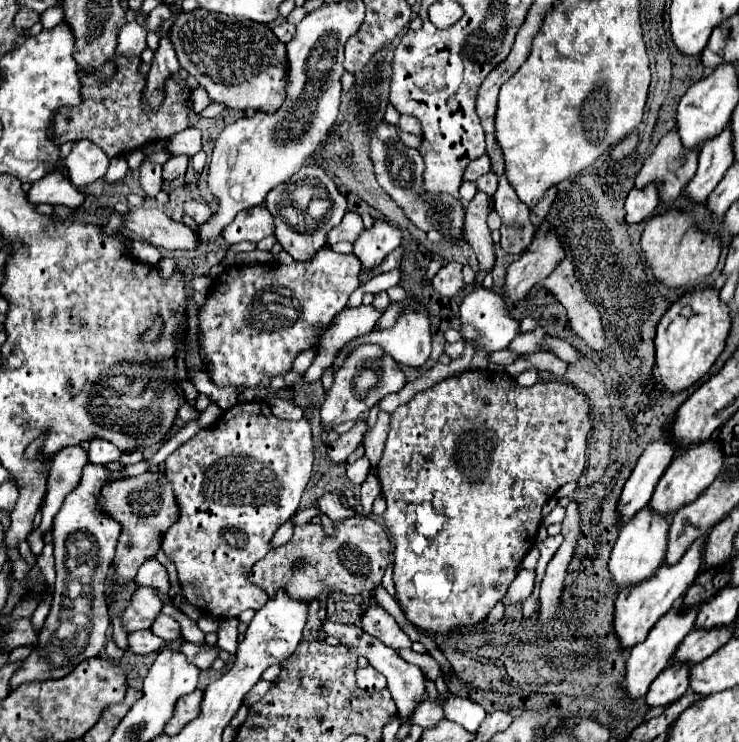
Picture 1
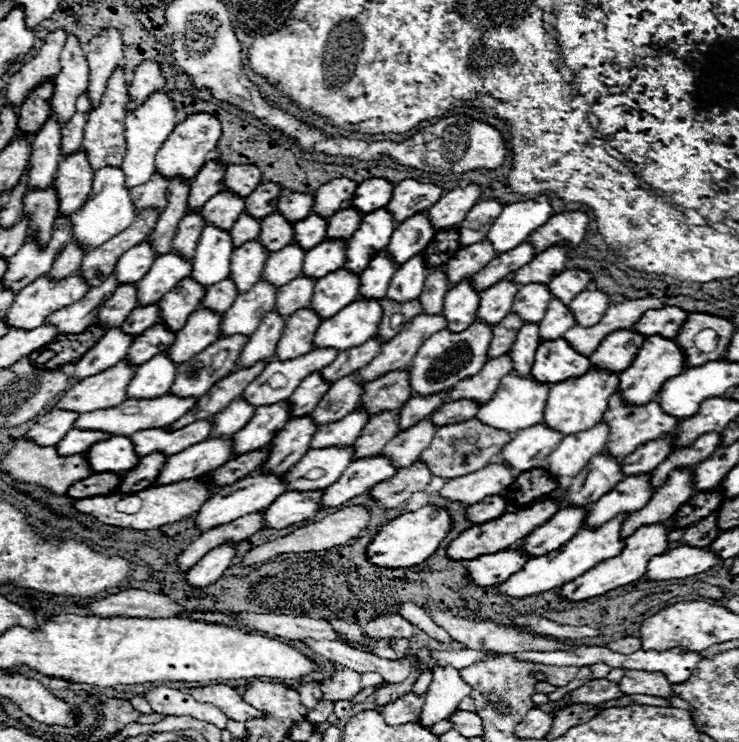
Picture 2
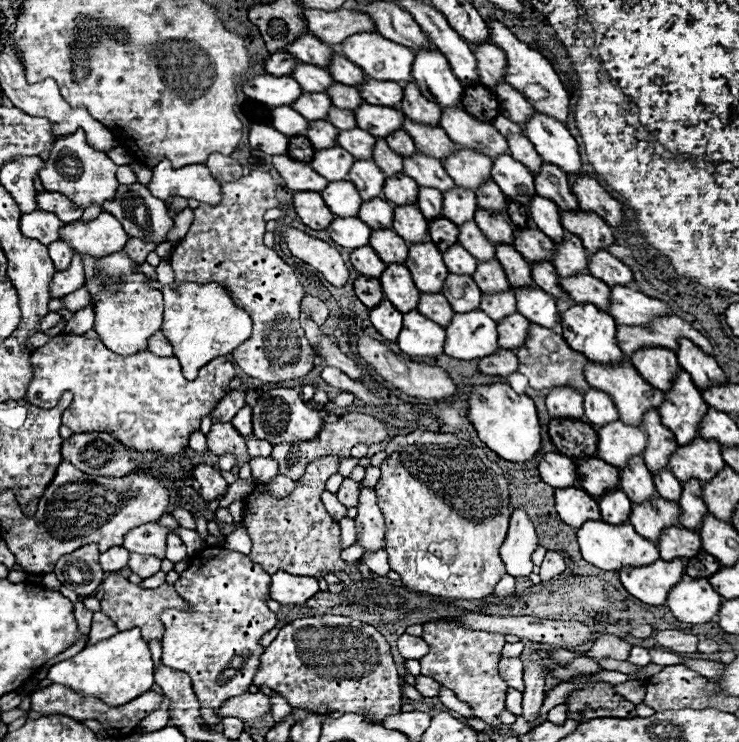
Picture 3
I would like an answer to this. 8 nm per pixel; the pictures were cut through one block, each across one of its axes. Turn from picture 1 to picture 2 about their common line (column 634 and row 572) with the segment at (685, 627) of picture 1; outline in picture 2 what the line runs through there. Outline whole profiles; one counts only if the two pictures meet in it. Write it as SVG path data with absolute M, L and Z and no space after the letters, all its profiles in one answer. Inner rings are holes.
M678 546L670 550L670 554L658 554L658 558L652 558L650 566L646 566L646 574L642 576L642 580L688 578L708 570L718 562L720 558L716 558L710 550Z

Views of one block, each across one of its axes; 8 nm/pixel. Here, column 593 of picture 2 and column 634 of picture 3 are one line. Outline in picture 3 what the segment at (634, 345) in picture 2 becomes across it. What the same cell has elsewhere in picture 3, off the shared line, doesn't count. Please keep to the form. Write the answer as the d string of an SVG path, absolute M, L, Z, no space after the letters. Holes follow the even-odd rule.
M640 350L640 354L630 356L630 360L642 378L662 392L668 392L678 372L682 372L676 354L670 350Z

